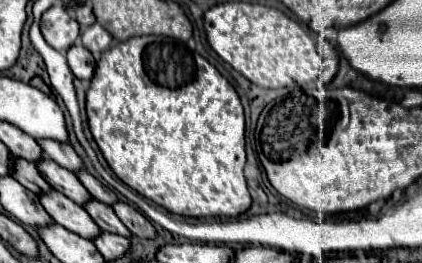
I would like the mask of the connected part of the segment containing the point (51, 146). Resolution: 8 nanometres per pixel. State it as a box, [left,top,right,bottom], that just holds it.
[37,139,83,171]

